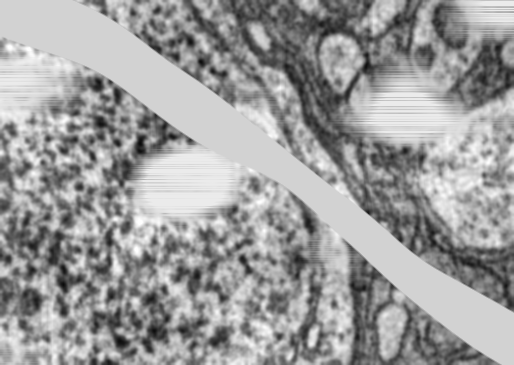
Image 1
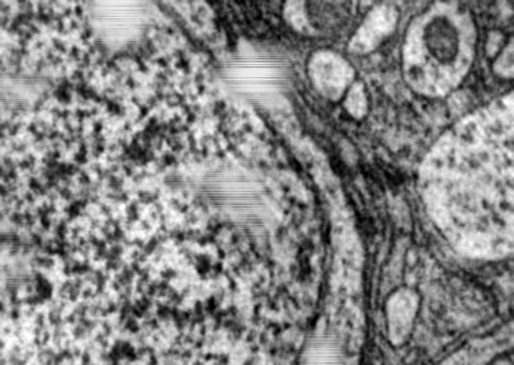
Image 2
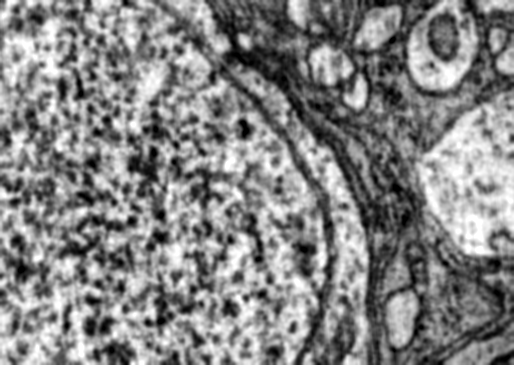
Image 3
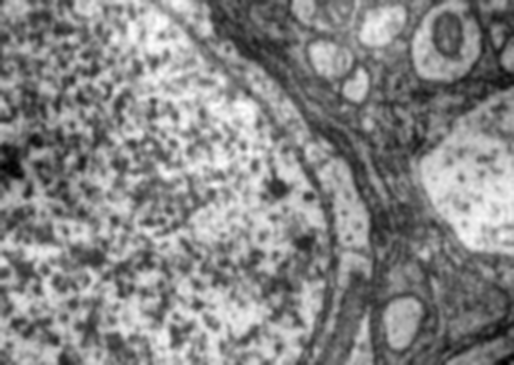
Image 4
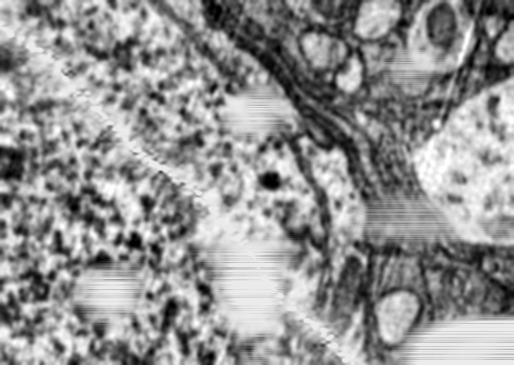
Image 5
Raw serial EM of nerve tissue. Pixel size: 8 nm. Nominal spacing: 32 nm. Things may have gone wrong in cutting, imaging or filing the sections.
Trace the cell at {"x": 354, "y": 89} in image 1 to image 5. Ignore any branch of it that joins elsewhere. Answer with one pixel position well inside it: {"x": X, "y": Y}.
{"x": 350, "y": 77}

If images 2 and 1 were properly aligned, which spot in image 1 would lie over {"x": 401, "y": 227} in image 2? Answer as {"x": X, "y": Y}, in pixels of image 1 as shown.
{"x": 408, "y": 216}

